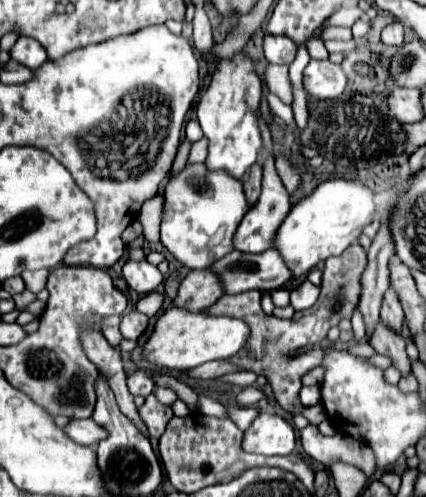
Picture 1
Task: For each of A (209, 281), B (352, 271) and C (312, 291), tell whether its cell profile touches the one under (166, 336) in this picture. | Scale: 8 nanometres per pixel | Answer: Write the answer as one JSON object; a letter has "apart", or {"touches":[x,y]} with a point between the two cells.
{"A":{"touches":[185,308]},"B":{"touches":[234,318]},"C":"apart"}

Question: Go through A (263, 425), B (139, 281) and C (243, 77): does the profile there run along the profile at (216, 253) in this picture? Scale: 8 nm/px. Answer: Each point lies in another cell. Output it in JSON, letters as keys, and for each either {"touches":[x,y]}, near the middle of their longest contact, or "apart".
{"A":"apart","B":"apart","C":{"touches":[222,169]}}

